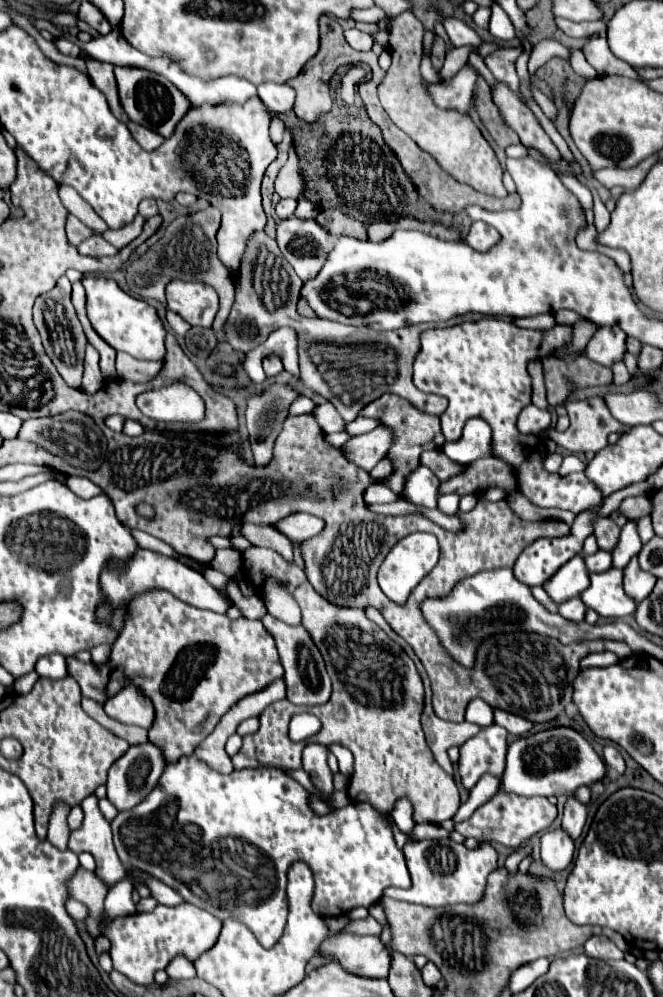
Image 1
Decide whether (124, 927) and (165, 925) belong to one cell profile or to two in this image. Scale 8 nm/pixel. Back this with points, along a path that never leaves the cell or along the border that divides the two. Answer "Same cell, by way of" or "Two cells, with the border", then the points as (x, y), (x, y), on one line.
Same cell, by way of (165, 926)

